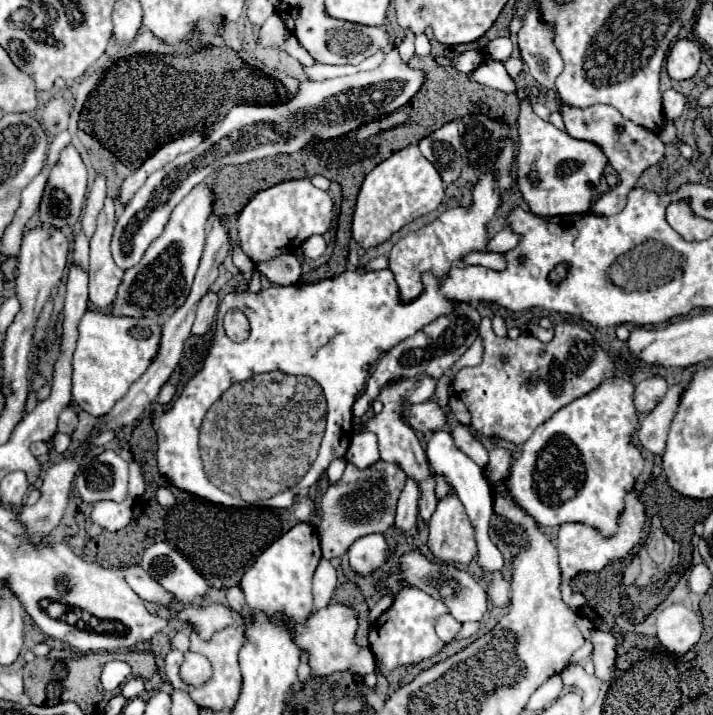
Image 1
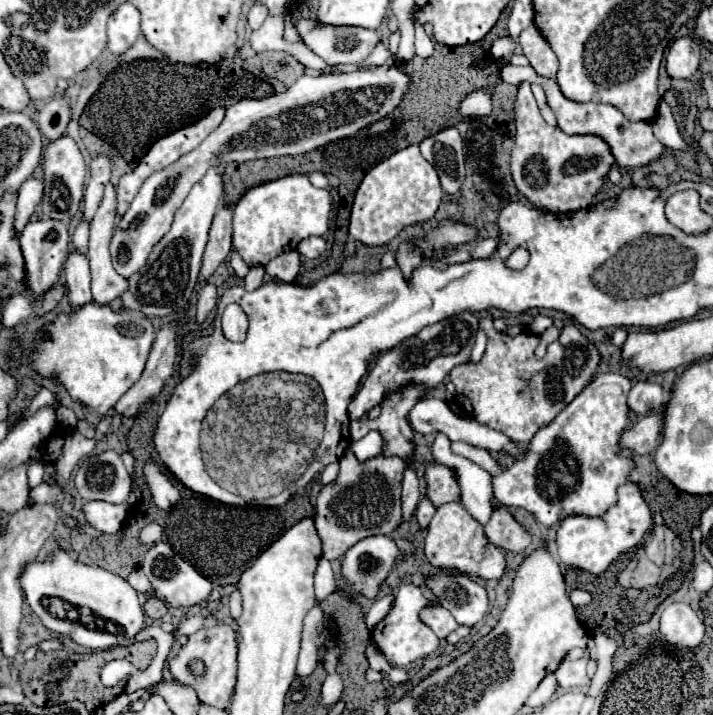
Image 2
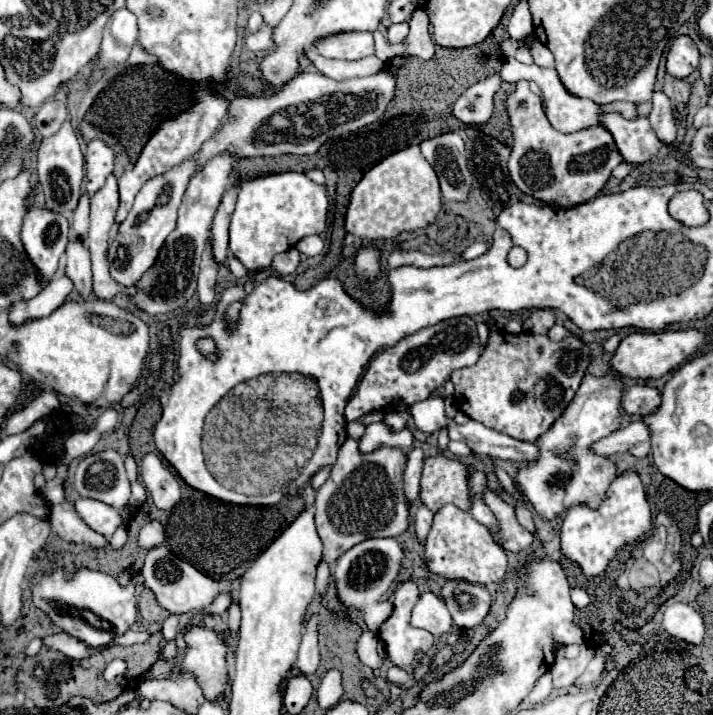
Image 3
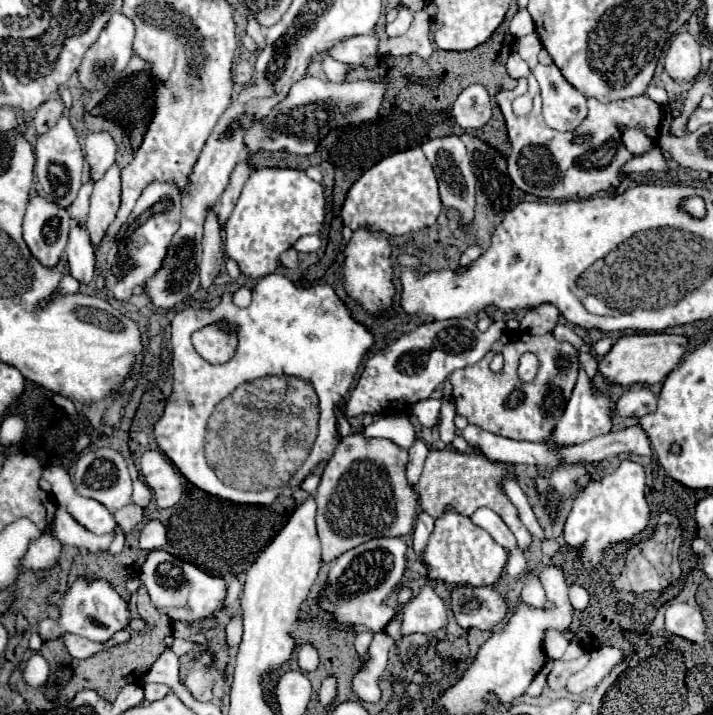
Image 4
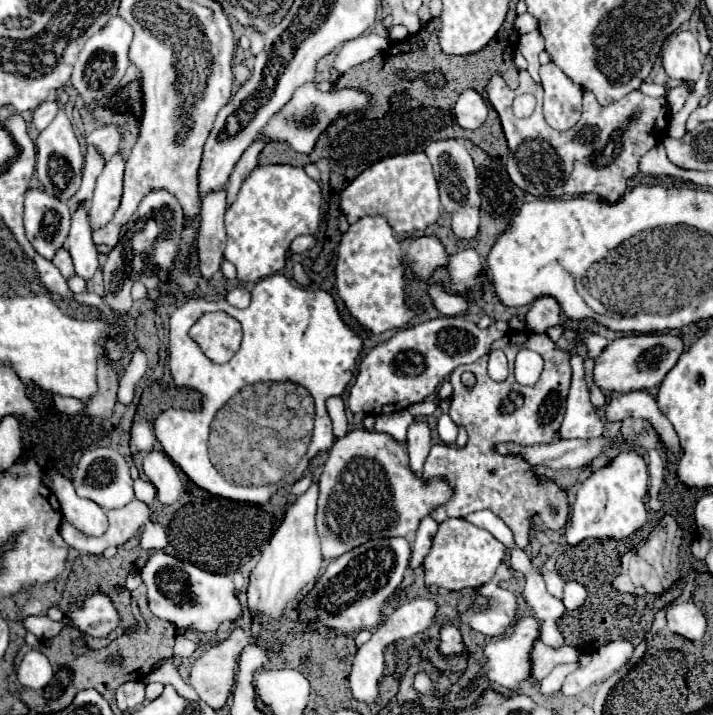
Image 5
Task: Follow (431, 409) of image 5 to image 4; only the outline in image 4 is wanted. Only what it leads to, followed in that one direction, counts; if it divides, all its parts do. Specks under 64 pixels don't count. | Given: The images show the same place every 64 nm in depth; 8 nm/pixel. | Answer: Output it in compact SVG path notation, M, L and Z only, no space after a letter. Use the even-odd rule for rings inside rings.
M428 398L428 400L416 402L412 406L412 414L418 418L418 422L424 428L432 428L432 426L436 426L436 422L440 418L440 400L438 398Z

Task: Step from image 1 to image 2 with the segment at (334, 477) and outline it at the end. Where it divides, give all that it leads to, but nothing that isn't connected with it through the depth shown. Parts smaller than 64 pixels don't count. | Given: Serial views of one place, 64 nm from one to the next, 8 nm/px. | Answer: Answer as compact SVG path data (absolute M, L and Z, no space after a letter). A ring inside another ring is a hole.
M338 462L328 464L328 468L320 474L320 482L322 482L322 484L332 484L332 482L338 478L338 472L340 472L340 464L338 464Z

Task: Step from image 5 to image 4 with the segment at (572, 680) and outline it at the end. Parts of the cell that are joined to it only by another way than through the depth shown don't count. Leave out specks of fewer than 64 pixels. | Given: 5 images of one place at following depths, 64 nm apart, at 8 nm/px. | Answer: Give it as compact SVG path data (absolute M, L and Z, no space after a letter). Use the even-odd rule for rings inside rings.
M604 646L600 650L594 650L592 656L590 656L588 666L568 680L568 690L572 694L580 694L588 688L594 688L620 662L622 662L622 652L618 648Z

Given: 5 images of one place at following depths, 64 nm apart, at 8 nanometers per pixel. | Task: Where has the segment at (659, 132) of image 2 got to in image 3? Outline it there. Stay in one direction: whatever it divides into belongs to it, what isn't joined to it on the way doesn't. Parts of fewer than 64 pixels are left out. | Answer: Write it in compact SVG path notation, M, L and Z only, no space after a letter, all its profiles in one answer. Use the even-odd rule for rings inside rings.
M654 92L652 102L654 102L654 108L650 114L650 124L652 124L658 140L662 144L670 146L676 140L676 122L674 122L670 100L664 92Z

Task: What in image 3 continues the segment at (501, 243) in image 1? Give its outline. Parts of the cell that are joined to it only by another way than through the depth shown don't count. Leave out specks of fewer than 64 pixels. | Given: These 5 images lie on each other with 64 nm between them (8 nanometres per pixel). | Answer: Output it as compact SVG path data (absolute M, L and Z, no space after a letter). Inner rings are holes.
M474 242L474 244L470 244L470 246L464 250L464 260L478 258L478 256L482 256L484 252L488 252L488 248L490 248L488 242Z

